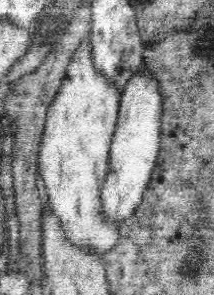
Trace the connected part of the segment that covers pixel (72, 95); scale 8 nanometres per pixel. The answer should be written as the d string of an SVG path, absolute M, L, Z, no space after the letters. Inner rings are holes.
M90 39L74 50L68 63L65 77L44 118L38 175L51 205L51 213L57 216L66 242L102 256L119 243L120 237L119 227L104 223L100 215L99 195L108 173L110 147L124 91L119 93L106 77L95 72Z

